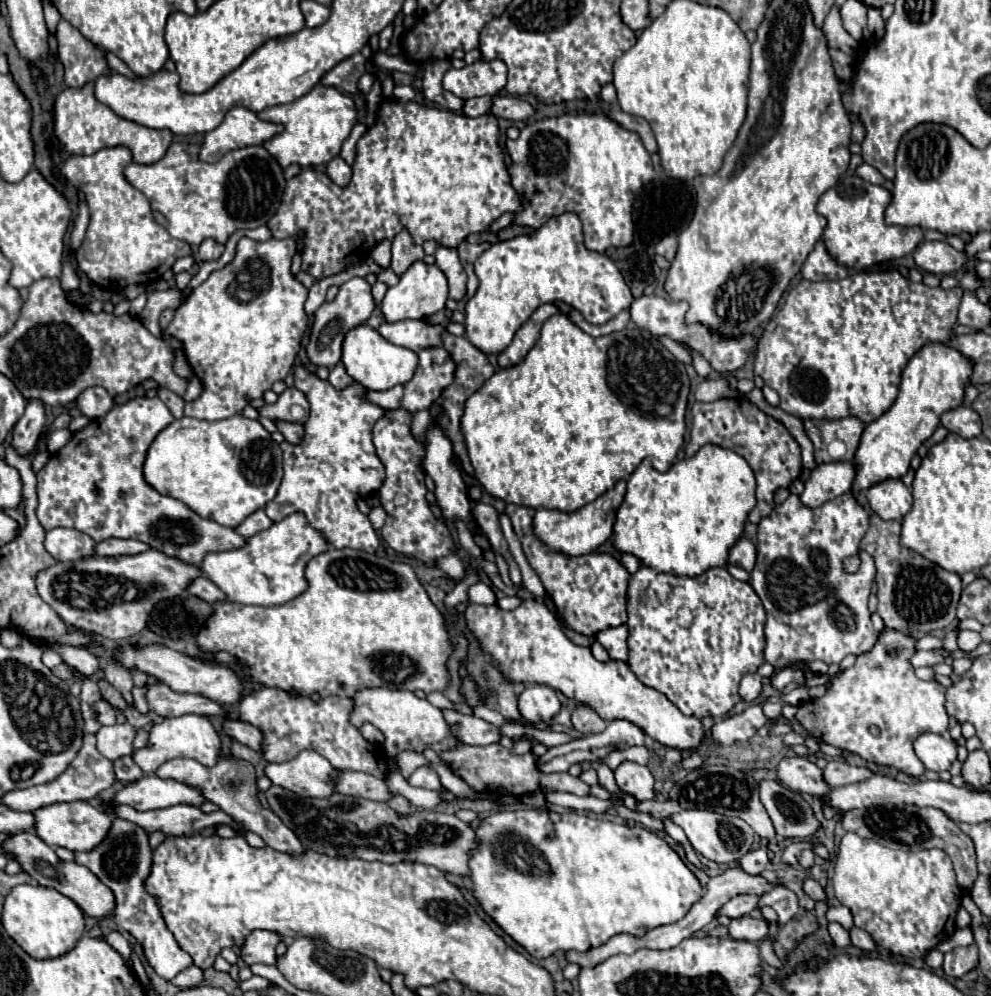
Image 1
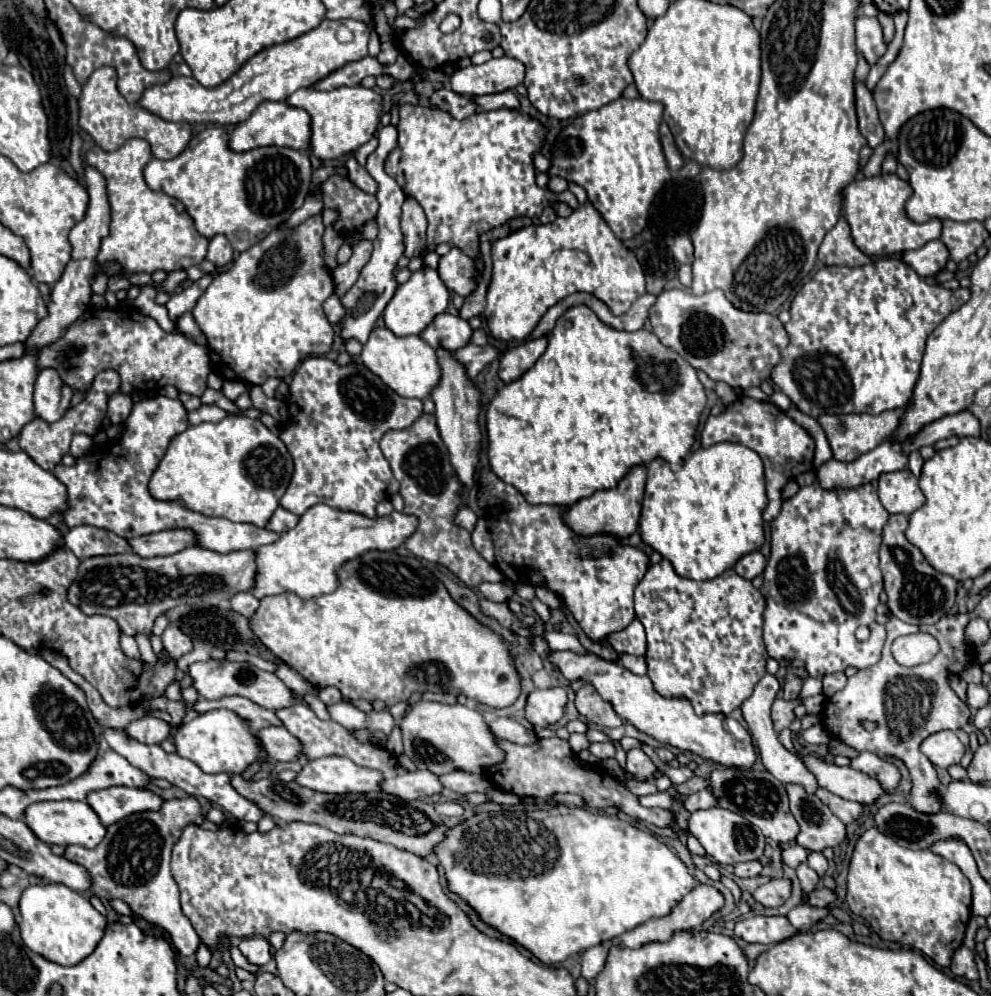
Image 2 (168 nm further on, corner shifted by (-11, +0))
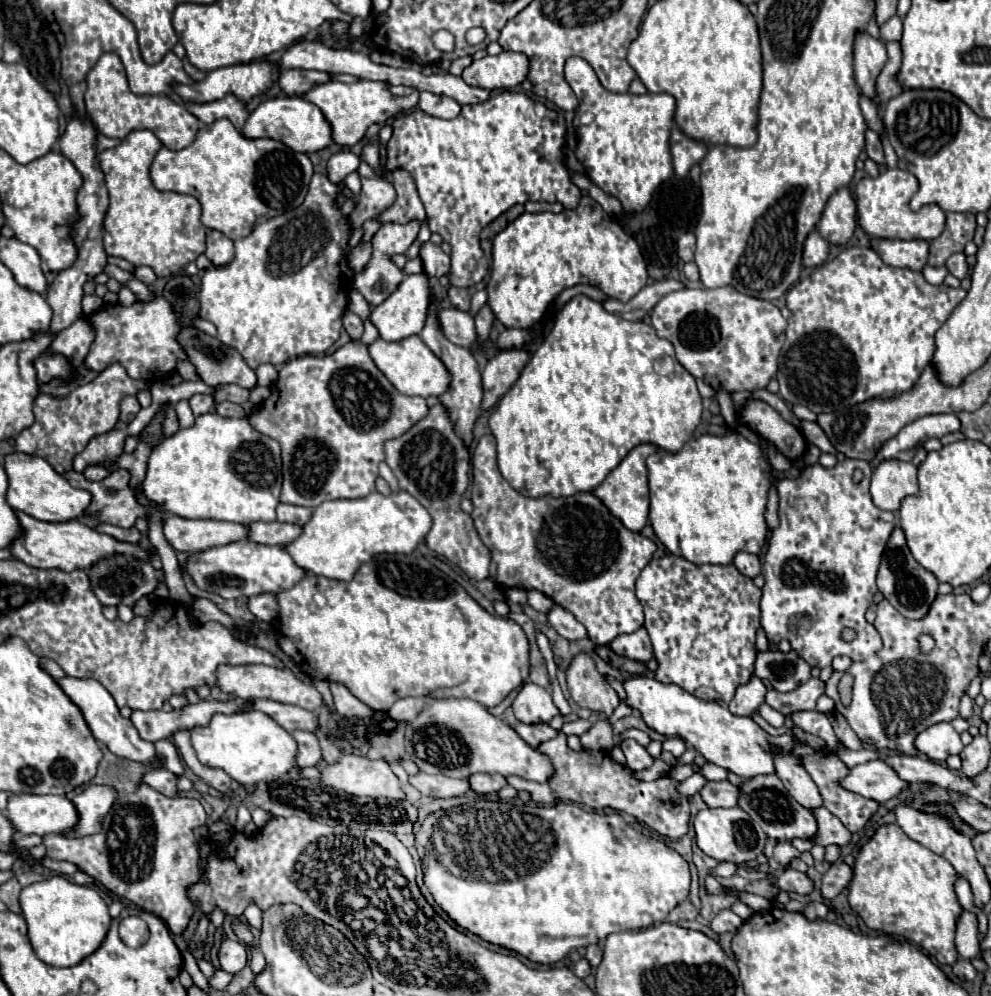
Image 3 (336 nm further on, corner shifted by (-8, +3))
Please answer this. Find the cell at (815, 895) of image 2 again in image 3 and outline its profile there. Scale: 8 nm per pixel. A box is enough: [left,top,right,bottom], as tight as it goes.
[821,864,851,900]

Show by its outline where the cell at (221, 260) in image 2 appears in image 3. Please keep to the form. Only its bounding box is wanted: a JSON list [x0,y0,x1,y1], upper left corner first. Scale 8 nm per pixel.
[205,230,233,266]

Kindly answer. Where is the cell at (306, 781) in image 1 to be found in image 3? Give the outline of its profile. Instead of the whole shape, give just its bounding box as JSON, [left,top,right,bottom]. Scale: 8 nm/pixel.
[319,754,405,800]

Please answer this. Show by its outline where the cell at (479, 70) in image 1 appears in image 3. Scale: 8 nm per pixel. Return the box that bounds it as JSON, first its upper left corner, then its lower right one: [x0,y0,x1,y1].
[461,52,529,90]

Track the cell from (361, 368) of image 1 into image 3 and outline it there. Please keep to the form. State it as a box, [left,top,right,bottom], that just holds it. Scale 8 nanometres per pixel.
[369,336,451,396]

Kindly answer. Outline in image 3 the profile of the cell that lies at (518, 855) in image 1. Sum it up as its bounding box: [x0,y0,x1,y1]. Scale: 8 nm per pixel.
[415,800,691,964]

